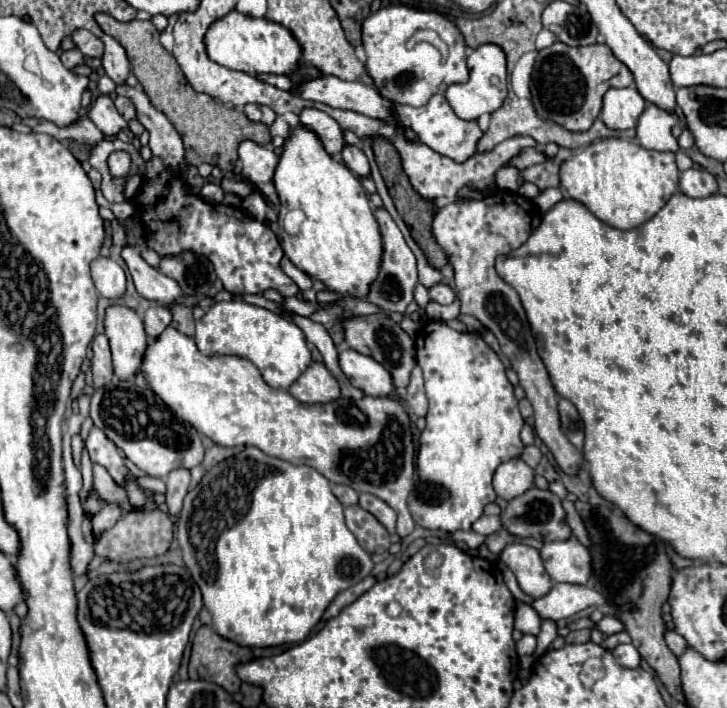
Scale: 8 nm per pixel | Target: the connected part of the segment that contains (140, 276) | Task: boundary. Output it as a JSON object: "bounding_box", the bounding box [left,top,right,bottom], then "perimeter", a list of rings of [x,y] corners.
{"bounding_box":[121,245,183,305],"perimeter":[[[125,245],[121,249],[121,257],[127,263],[135,289],[141,297],[169,305],[183,295],[179,285],[173,279],[169,279],[167,275],[163,275],[159,269],[147,265],[147,261],[139,255],[139,251],[135,247]]]}

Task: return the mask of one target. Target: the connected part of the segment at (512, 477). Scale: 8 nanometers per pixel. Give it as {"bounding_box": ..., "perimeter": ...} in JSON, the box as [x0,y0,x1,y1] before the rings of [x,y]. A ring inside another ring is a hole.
{"bounding_box":[493,457,533,501],"perimeter":[[[519,457],[503,461],[495,475],[493,475],[493,489],[497,497],[503,497],[505,501],[525,493],[529,487],[533,487],[533,469]]]}

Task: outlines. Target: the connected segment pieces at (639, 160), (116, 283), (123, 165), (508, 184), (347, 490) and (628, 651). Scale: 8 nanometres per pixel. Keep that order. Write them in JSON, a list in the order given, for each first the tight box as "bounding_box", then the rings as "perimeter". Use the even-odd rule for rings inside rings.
[{"bounding_box":[561,137,679,229],"perimeter":[[[617,137],[595,141],[561,165],[561,187],[597,219],[615,229],[635,229],[649,221],[677,191],[679,169],[673,153],[643,149]]]},{"bounding_box":[91,257,125,297],"perimeter":[[[109,257],[91,261],[91,279],[103,297],[121,297],[125,293],[125,271]]]},{"bounding_box":[107,151,133,179],"perimeter":[[[113,151],[107,157],[109,173],[115,179],[127,179],[131,173],[131,165],[133,165],[133,161],[131,161],[131,155],[127,151]]]},{"bounding_box":[494,166,519,193],"perimeter":[[[503,166],[494,176],[497,187],[517,193],[519,188],[518,182],[516,182],[518,180],[518,173],[519,171],[513,166]]]},{"bounding_box":[333,485,359,507],"perimeter":[[[333,485],[333,495],[347,507],[347,505],[355,505],[359,499],[359,493],[355,489],[351,489],[349,485]]]},{"bounding_box":[611,645,641,669],"perimeter":[[[617,645],[611,653],[613,653],[613,657],[619,661],[619,665],[629,667],[629,669],[639,667],[641,657],[639,657],[639,651],[637,651],[633,645]]]}]

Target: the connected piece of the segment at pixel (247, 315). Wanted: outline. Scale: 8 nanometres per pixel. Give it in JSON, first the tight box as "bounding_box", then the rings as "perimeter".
{"bounding_box":[195,301,311,389],"perimeter":[[[243,301],[213,303],[197,321],[195,343],[203,355],[237,355],[249,359],[267,385],[275,389],[287,389],[311,363],[305,335],[293,321]]]}

